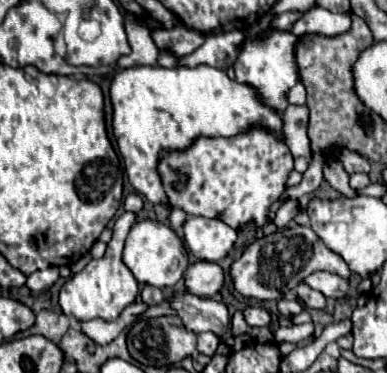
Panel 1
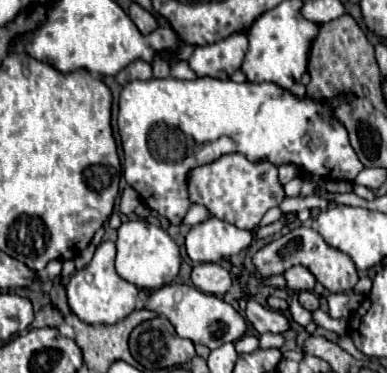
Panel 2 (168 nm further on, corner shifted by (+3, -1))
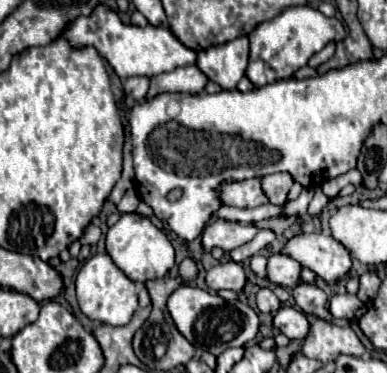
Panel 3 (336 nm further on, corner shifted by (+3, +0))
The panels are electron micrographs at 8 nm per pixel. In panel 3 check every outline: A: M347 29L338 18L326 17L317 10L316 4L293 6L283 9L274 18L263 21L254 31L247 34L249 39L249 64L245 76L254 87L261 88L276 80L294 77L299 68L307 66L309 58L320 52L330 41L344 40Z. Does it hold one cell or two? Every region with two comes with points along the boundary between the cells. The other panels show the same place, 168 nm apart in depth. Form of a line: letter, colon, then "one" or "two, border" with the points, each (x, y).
A: one

